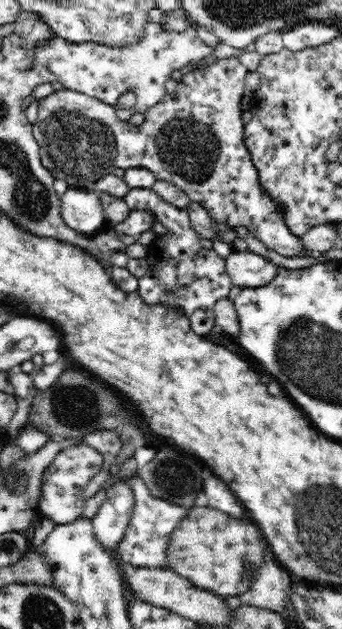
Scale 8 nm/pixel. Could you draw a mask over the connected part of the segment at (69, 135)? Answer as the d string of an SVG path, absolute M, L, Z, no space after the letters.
M223 42L215 46L210 56L197 63L196 69L182 75L180 82L177 82L175 97L167 96L145 112L145 121L140 126L120 120L115 107L97 98L66 88L54 90L38 100L37 121L33 124L42 166L53 174L55 180L67 181L70 188L100 180L112 174L115 168L148 169L156 175L157 180L179 186L191 202L200 203L212 217L212 222L227 224L232 230L236 226L245 226L254 237L279 255L304 258L301 256L305 250L301 240L286 226L281 208L262 190L258 171L244 146L246 122L241 116L246 112L241 108L241 98L244 94L244 78L249 70L239 59L243 52L243 49L230 47Z

